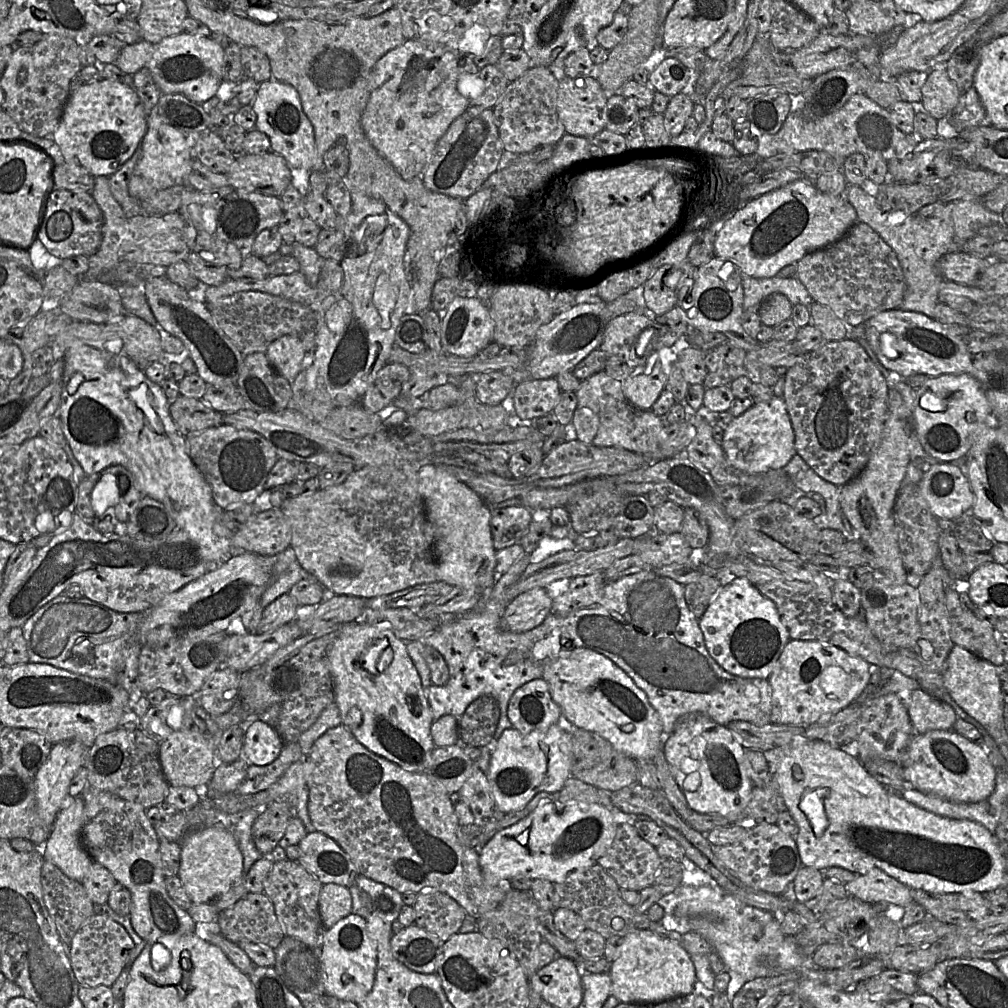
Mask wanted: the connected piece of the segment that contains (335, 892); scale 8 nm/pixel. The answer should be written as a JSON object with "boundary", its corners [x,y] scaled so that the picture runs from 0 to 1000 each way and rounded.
{"boundary":[[[334,877],[320,878],[316,889],[316,906],[323,922],[349,906],[346,882]]]}

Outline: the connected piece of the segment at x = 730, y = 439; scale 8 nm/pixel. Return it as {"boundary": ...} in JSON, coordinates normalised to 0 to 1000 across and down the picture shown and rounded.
{"boundary":[[[767,393],[757,399],[750,399],[732,414],[728,414],[718,427],[715,443],[720,456],[730,465],[743,470],[757,470],[777,465],[790,450],[789,431],[781,403],[776,394]]]}

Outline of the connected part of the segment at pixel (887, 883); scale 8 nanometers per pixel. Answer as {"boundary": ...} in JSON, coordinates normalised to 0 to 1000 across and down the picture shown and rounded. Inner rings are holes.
{"boundary":[[[867,861],[838,878],[840,888],[857,895],[898,900],[906,895],[904,881]]]}

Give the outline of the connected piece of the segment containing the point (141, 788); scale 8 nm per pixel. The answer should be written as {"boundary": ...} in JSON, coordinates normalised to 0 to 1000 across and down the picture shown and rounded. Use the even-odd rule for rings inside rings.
{"boundary":[[[116,722],[99,729],[85,749],[83,761],[87,765],[87,780],[137,797],[145,803],[164,796],[169,778],[158,754],[158,738],[138,722],[131,725]]]}

